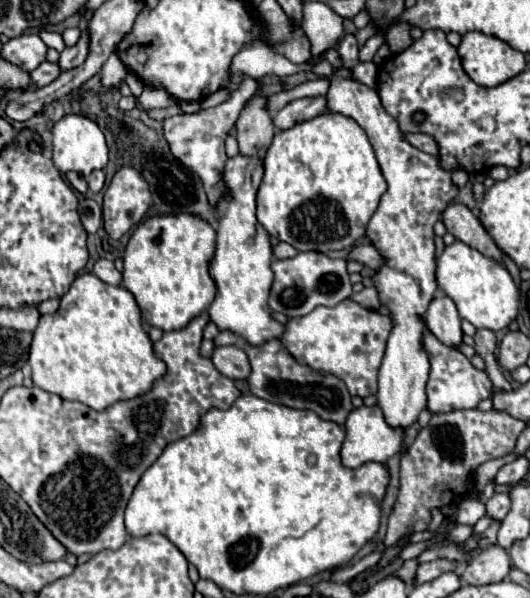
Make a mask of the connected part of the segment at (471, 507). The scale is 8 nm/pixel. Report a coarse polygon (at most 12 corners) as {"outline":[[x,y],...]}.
{"outline":[[465,498],[457,508],[459,524],[475,524],[485,514],[479,498]]}

